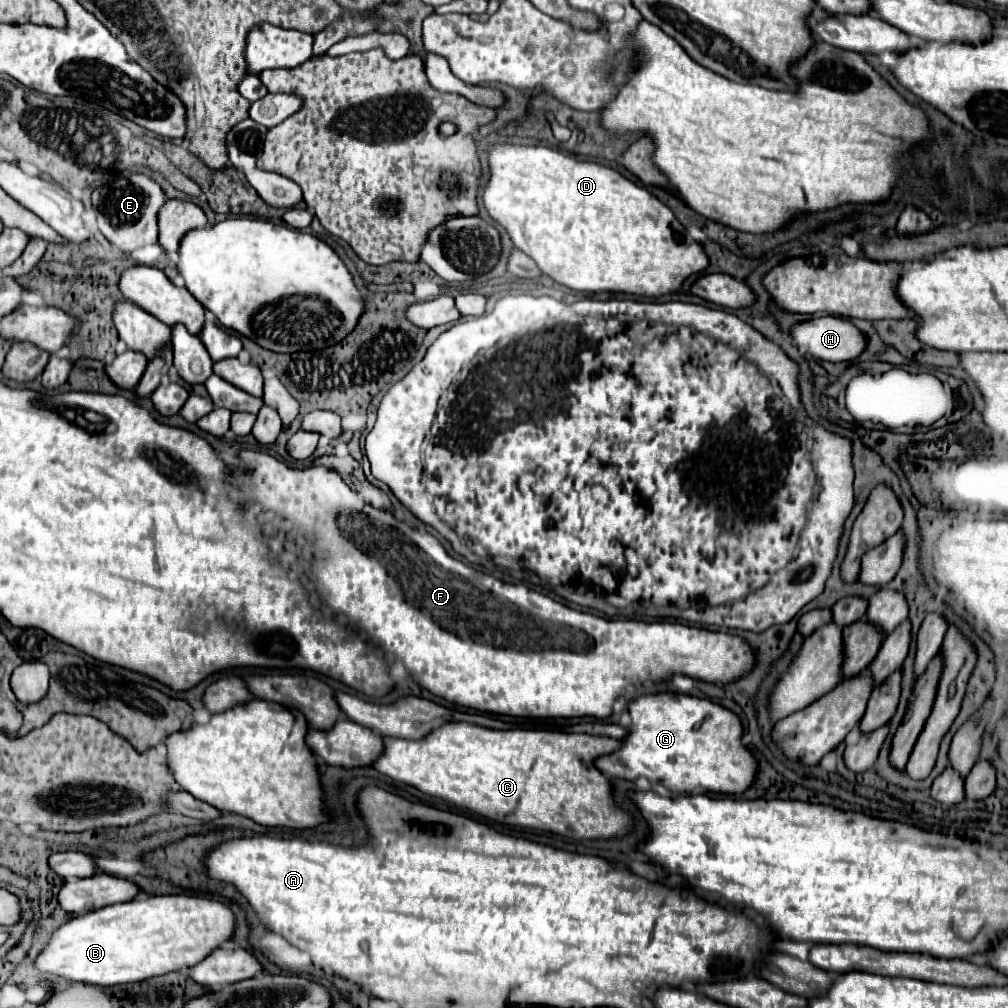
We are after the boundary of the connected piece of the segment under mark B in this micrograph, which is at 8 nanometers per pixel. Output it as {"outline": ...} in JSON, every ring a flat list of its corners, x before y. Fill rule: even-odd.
{"outline":[[147,896,71,916,53,930,33,968,73,982,117,986,183,970,205,958,233,936,233,912,215,900,199,896]]}

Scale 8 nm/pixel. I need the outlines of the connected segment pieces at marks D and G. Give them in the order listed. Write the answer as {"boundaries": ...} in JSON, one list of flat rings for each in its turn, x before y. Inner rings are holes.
{"boundaries":[[[489,144,489,178,481,200,491,216,511,238,513,246,533,258,539,270,557,284,577,292,627,292,639,296,661,296,679,290,683,280,707,268,707,254,699,242,685,232,673,212,633,184,617,170,579,160,541,144]],[[659,692,659,694,645,694,631,700,627,712,631,716,629,732,623,738,619,750,595,760,595,766,599,770,625,780,635,780,637,776,645,776,651,784,663,782,665,788,669,788,675,794,691,794,699,786,707,792,737,794,751,786,757,764,755,758,749,754,749,750,741,744,743,726,739,718,727,708,713,704,711,700,701,700,701,698,675,694,675,692]]]}

